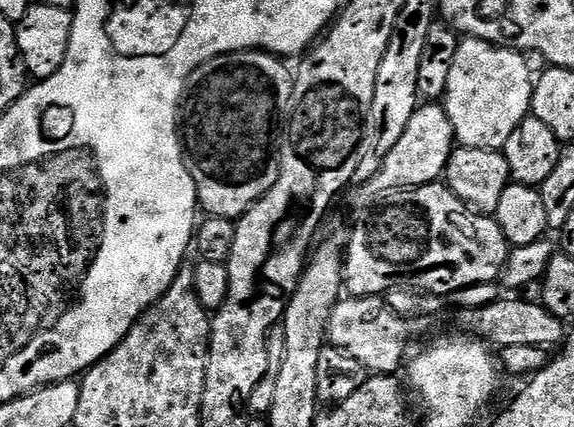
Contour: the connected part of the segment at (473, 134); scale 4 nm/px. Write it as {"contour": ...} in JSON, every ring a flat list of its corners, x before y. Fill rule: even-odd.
{"contour":[[466,36,459,41,444,95,446,115,454,129,454,141,458,146,505,151,512,132,516,132,516,128,531,113,530,101,534,95,535,79,532,74,530,78,530,66,526,58,525,53,479,38]]}

